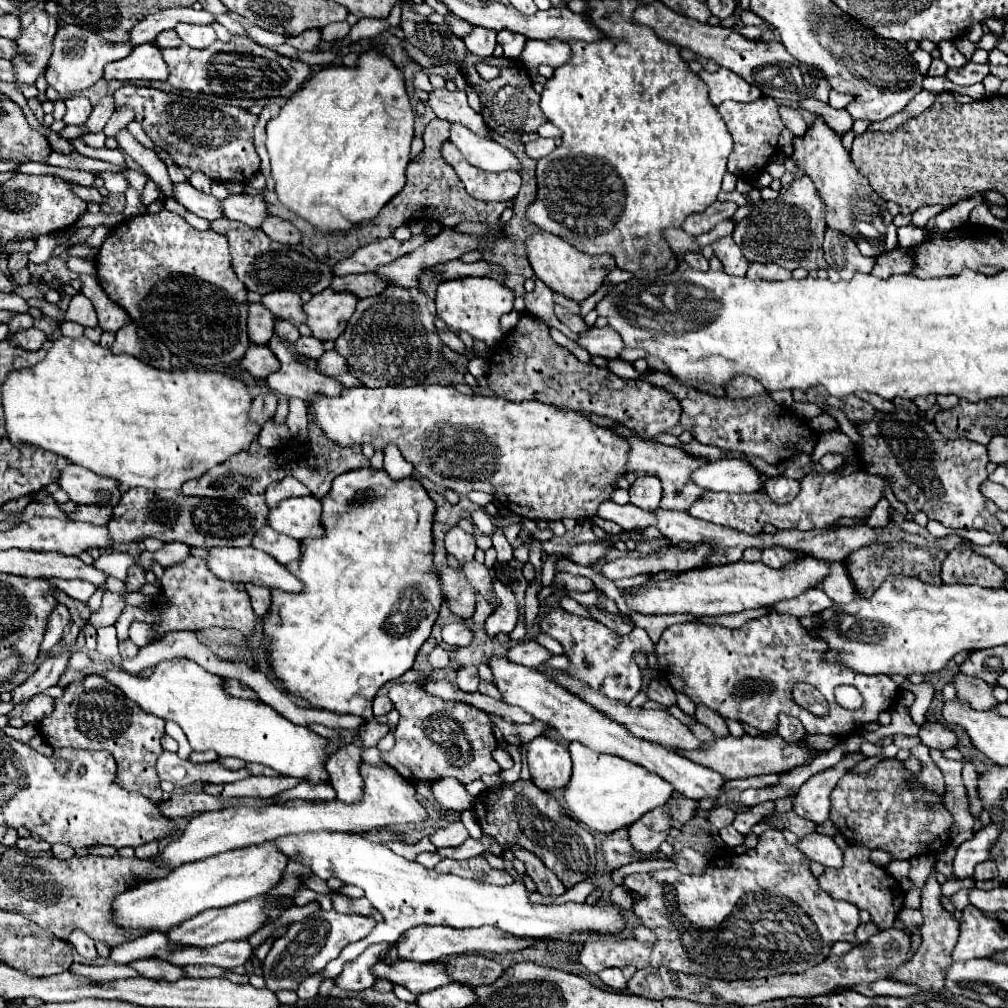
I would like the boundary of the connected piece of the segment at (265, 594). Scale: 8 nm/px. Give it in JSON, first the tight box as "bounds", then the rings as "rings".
{"bounds":[246,584,270,618],"rings":[[[246,584],[246,592],[250,596],[250,602],[252,602],[252,608],[254,612],[262,618],[270,606],[270,590],[266,586],[252,586],[252,584]]]}

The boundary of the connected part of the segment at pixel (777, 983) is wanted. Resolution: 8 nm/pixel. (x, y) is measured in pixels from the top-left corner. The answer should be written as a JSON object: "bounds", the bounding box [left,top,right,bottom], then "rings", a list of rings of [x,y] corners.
{"bounds":[628,928,912,1006],"rings":[[[888,928],[874,934],[870,940],[854,946],[844,956],[828,956],[818,966],[802,972],[802,974],[780,974],[780,976],[768,976],[762,980],[718,980],[718,978],[704,978],[696,974],[684,974],[676,970],[664,970],[664,968],[642,968],[636,970],[636,974],[628,980],[628,992],[636,996],[644,996],[650,1000],[662,1000],[662,998],[684,998],[700,1004],[712,1004],[712,1006],[746,1006],[746,1004],[760,1004],[766,1000],[776,998],[814,998],[820,994],[832,994],[842,988],[850,988],[856,984],[872,984],[876,980],[888,978],[892,970],[898,970],[902,964],[906,964],[912,958],[912,940],[906,930]]]}

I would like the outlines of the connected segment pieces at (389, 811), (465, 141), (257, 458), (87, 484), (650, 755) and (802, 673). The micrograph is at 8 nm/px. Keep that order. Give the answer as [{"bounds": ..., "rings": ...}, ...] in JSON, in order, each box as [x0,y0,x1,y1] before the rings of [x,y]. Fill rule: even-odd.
[{"bounds":[150,762,426,872],"rings":[[[360,762],[360,774],[364,778],[364,798],[358,804],[344,804],[340,800],[290,800],[284,804],[272,804],[272,806],[238,806],[228,810],[205,811],[194,814],[180,838],[172,840],[162,852],[158,852],[150,860],[154,866],[164,868],[166,872],[176,870],[182,864],[198,862],[208,856],[224,854],[230,850],[240,850],[246,846],[262,844],[266,840],[272,840],[280,834],[292,834],[292,832],[368,832],[382,826],[394,826],[394,824],[408,824],[408,822],[422,822],[426,818],[426,810],[416,798],[414,786],[404,782],[396,770],[384,766],[374,766],[368,762]]]},{"bounds":[450,122,522,170],"rings":[[[450,122],[450,140],[464,154],[464,158],[480,170],[522,170],[518,158],[508,148],[492,138],[480,138],[480,134],[472,134],[472,130],[468,130],[468,126],[460,126],[460,122]]]},{"bounds":[182,422,370,498],"rings":[[[310,422],[310,444],[306,448],[298,448],[298,446],[288,446],[288,448],[262,448],[258,444],[258,440],[254,440],[248,448],[248,452],[240,452],[234,454],[232,458],[228,458],[226,462],[214,466],[212,470],[208,470],[202,478],[198,480],[188,480],[182,484],[182,492],[186,496],[208,496],[208,498],[240,498],[246,492],[250,494],[262,494],[272,482],[282,480],[284,476],[292,474],[296,476],[300,482],[304,482],[310,490],[314,498],[322,498],[328,494],[332,480],[338,474],[356,470],[356,468],[368,468],[370,460],[362,454],[360,446],[350,446],[350,448],[342,448],[338,444],[334,444],[332,440],[328,440],[322,430],[318,426],[314,426]]]},{"bounds":[58,464,124,508],"rings":[[[70,464],[60,472],[58,484],[64,492],[68,492],[72,502],[88,506],[116,508],[124,494],[116,480],[92,474],[92,470],[76,464]]]},{"bounds":[490,658,724,800],"rings":[[[492,658],[490,668],[492,668],[492,674],[494,674],[494,682],[496,682],[496,686],[502,694],[502,700],[506,704],[514,704],[514,706],[524,708],[536,720],[540,720],[540,722],[552,726],[554,730],[558,730],[568,742],[578,740],[578,742],[582,742],[584,746],[588,746],[596,752],[616,754],[616,756],[622,756],[622,758],[626,758],[634,764],[640,764],[646,770],[650,770],[650,772],[662,776],[664,780],[668,780],[674,786],[674,790],[680,792],[686,798],[702,800],[706,796],[718,796],[720,794],[720,788],[724,784],[722,774],[712,772],[710,768],[704,768],[704,766],[676,754],[674,750],[664,750],[664,746],[656,746],[656,742],[644,742],[644,738],[636,738],[622,724],[610,720],[608,716],[598,712],[594,706],[590,706],[584,700],[580,700],[578,696],[566,692],[556,682],[544,678],[538,670],[520,666],[516,662],[510,662],[510,660],[504,660],[504,658]]]},{"bounds":[656,614,900,736],"rings":[[[768,614],[758,620],[748,620],[742,628],[736,628],[736,630],[724,628],[724,626],[692,624],[692,622],[668,626],[656,644],[656,658],[660,664],[660,672],[664,676],[678,676],[684,680],[684,694],[694,704],[706,704],[710,710],[718,712],[724,720],[744,722],[760,732],[776,730],[778,714],[788,714],[788,716],[798,718],[808,734],[830,734],[830,736],[848,734],[868,722],[878,722],[878,714],[884,710],[890,710],[890,706],[898,698],[900,690],[894,684],[894,680],[884,674],[878,674],[878,676],[856,674],[840,662],[826,662],[826,660],[822,660],[824,650],[826,650],[826,642],[808,638],[806,628],[796,618],[786,616],[786,614]],[[798,682],[806,682],[824,694],[824,698],[828,702],[828,714],[814,716],[812,712],[808,712],[806,708],[802,708],[800,704],[794,702],[792,688]],[[840,684],[850,684],[850,686],[858,688],[858,692],[864,698],[864,704],[860,710],[848,710],[836,702],[834,688]]]}]

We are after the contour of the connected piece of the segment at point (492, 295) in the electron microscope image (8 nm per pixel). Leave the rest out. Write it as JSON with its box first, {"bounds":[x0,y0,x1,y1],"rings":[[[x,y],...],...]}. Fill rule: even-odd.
{"bounds":[436,278,514,346],"rings":[[[458,278],[458,280],[446,280],[438,284],[436,290],[436,308],[438,316],[452,328],[460,332],[468,332],[476,342],[484,342],[486,346],[494,346],[504,338],[504,332],[500,328],[500,318],[508,312],[512,312],[512,300],[514,294],[504,284],[492,280],[492,278]]]}

